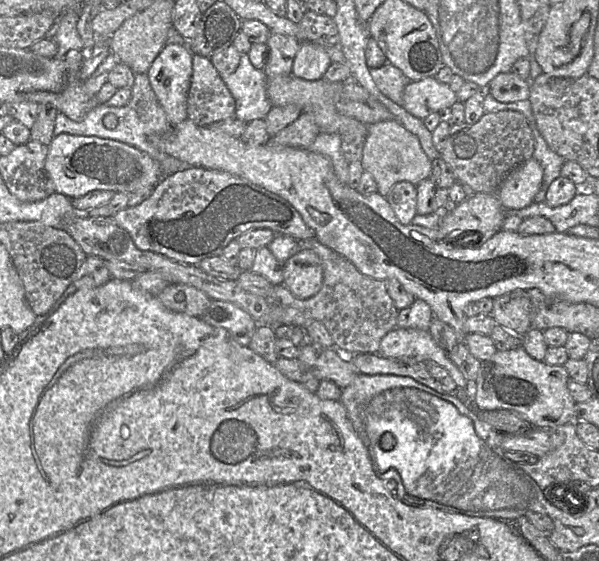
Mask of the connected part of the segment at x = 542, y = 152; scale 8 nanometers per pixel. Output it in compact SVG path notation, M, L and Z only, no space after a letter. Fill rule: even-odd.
M539 131L532 132L534 138L533 157L543 168L543 180L538 191L535 202L544 202L545 193L551 182L560 176L561 168L566 161L563 157L554 152L547 144Z

